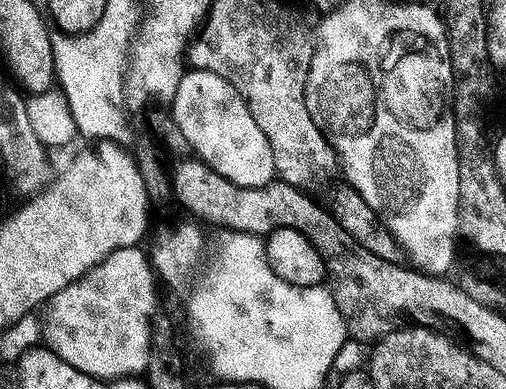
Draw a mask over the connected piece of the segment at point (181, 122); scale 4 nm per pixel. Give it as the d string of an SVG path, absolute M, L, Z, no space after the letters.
M192 68L185 71L184 76L178 82L176 96L170 102L170 113L176 120L182 132L186 134L186 139L190 142L193 153L204 163L209 164L222 178L234 182L238 186L266 186L276 176L276 167L274 166L274 154L270 150L270 142L266 142L266 134L258 130L258 122L254 122L254 114L246 106L246 102L226 82L226 78L218 78L210 70L201 68Z

